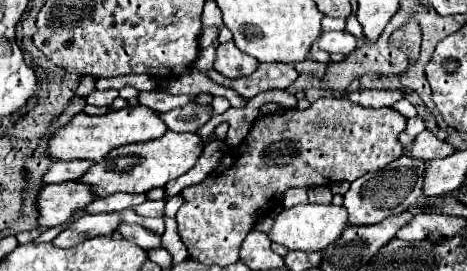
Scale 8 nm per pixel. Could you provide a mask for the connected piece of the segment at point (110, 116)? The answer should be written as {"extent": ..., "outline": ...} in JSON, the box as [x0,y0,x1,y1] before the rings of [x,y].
{"extent":[46,105,166,161],"outline":[[[144,105],[126,107],[126,109],[112,111],[106,115],[98,115],[98,117],[76,113],[66,127],[60,127],[50,135],[46,155],[54,161],[74,161],[74,159],[100,161],[100,159],[104,159],[104,155],[108,151],[112,151],[120,145],[152,141],[152,139],[164,135],[164,131],[166,131],[166,125],[162,123],[162,119],[150,107],[144,107]]]}

